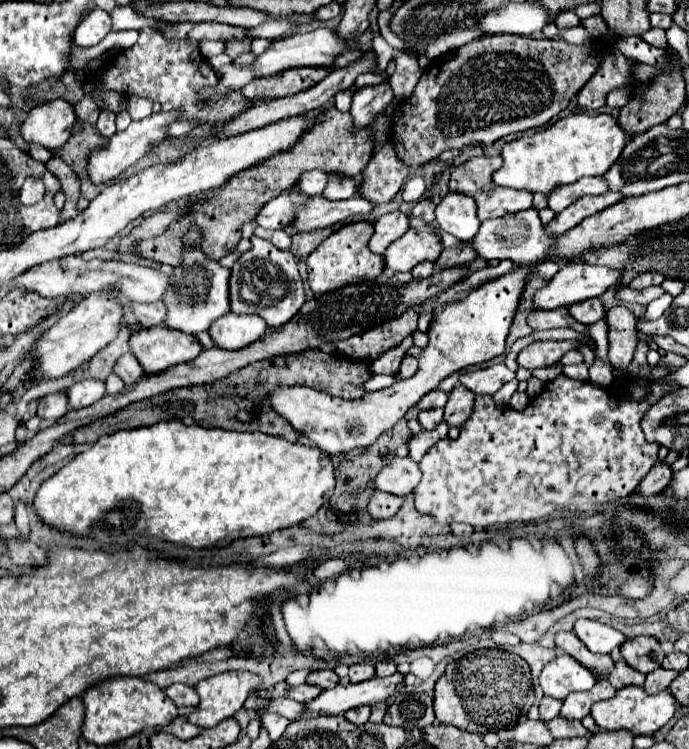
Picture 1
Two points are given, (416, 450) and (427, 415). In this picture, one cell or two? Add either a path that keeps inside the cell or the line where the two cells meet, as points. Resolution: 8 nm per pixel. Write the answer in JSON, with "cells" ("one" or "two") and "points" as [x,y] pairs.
{"cells":"two","points":[[423,430],[434,430],[434,428],[436,428],[436,426],[438,426],[438,424],[441,424],[443,421]]}

